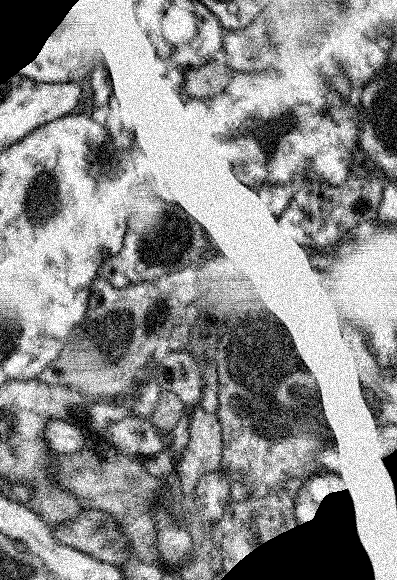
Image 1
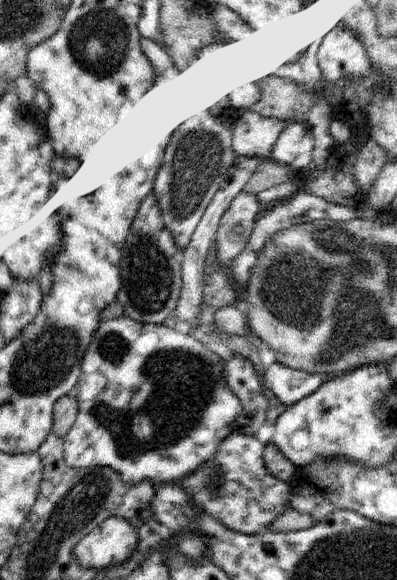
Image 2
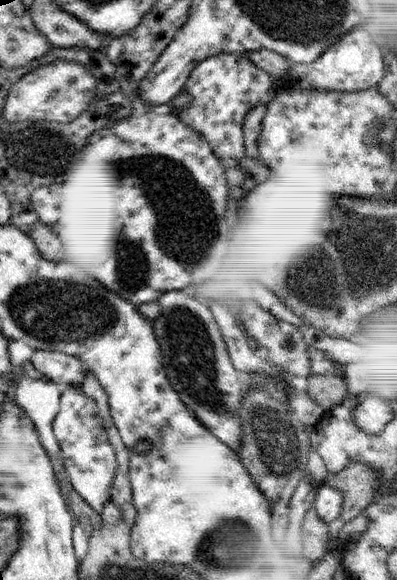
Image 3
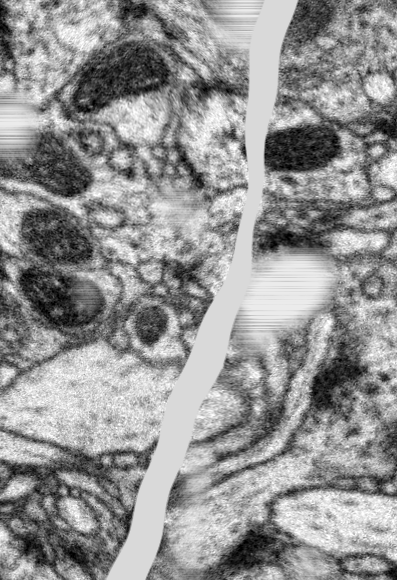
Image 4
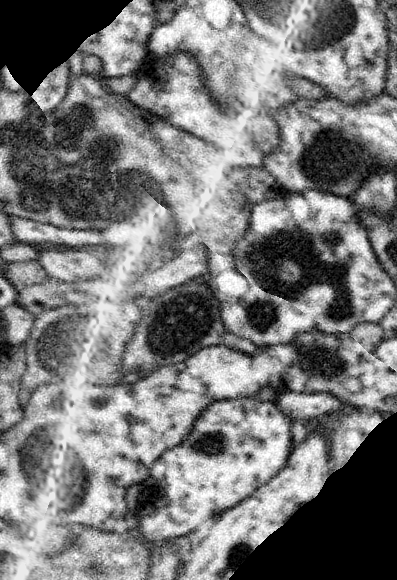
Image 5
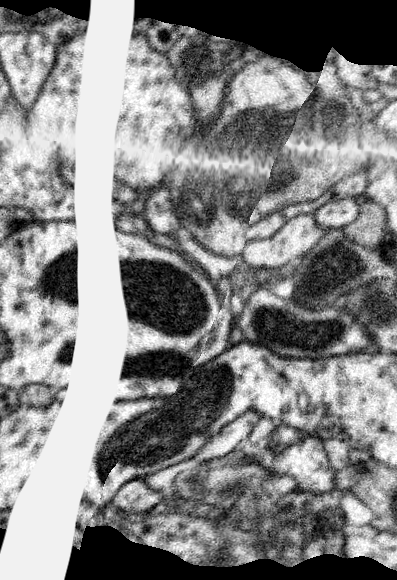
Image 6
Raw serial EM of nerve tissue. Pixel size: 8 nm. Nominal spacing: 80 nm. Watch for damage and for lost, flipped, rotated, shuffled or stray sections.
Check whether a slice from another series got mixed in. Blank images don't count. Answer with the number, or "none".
4

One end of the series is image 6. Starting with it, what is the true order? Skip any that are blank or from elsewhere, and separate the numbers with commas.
6, 3, 2, 5, 1

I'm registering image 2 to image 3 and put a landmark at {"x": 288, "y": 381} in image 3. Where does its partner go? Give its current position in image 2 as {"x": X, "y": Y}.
{"x": 220, "y": 207}

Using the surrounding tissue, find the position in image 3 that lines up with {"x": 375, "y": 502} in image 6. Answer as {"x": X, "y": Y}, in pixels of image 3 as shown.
{"x": 94, "y": 542}

